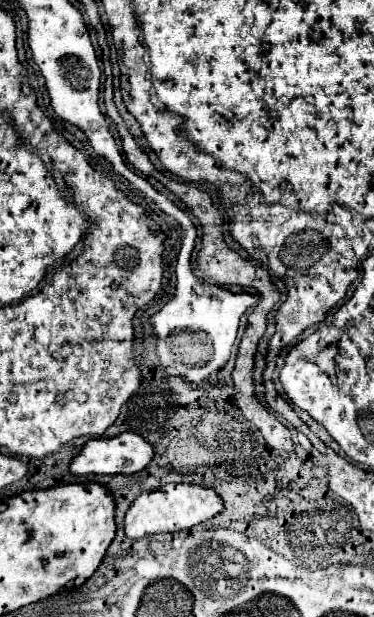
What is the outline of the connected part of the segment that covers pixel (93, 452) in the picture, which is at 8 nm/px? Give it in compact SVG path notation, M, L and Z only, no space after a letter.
M123 432L115 438L93 438L89 440L81 452L71 460L69 472L73 476L85 474L135 474L143 470L153 458L153 446L147 444L139 434Z

